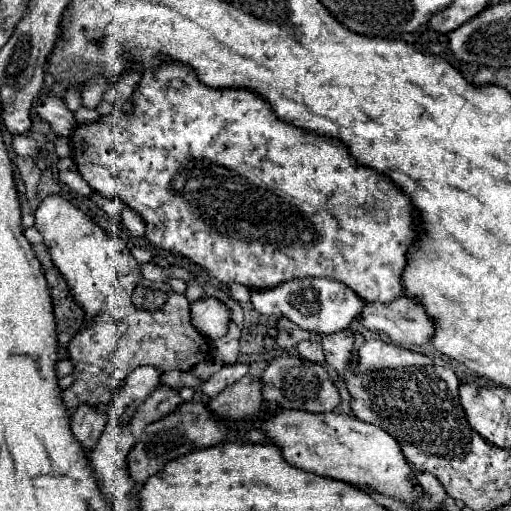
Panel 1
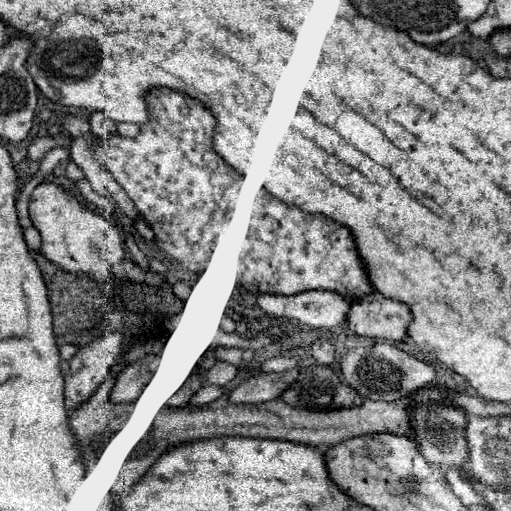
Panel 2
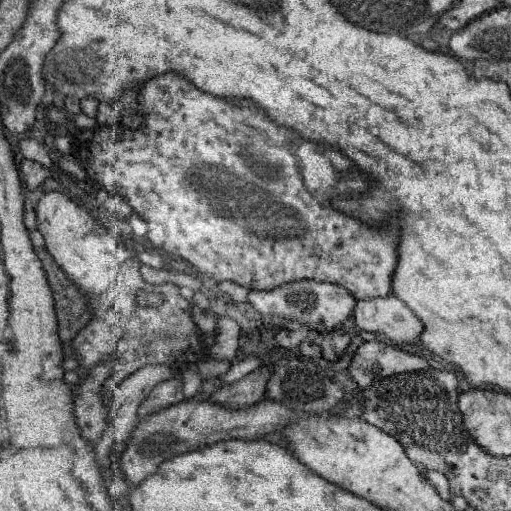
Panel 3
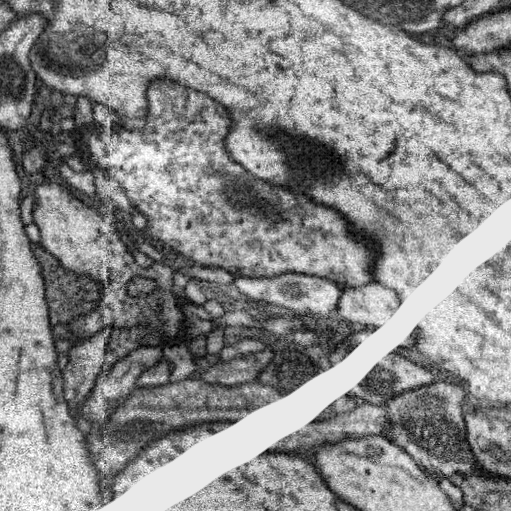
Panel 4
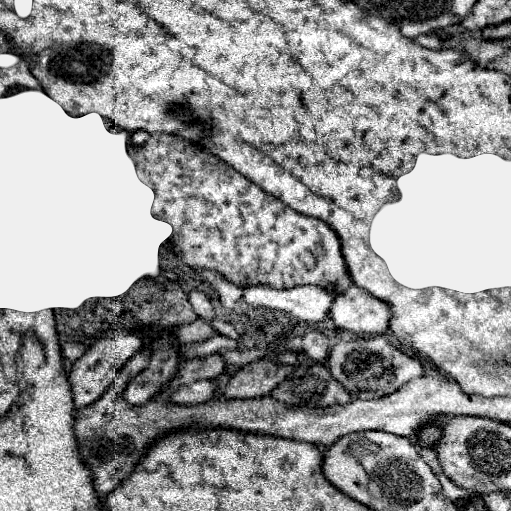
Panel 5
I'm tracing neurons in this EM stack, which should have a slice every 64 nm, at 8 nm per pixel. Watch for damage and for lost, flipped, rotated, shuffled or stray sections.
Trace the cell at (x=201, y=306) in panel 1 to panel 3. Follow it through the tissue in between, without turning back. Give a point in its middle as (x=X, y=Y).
(x=207, y=323)

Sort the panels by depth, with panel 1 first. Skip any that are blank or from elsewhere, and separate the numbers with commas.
1, 3, 4, 2, 5

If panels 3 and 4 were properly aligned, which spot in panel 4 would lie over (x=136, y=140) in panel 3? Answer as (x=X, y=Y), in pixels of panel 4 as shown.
(x=131, y=134)

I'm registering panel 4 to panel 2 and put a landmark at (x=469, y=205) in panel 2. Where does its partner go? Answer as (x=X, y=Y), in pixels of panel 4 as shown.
(x=455, y=190)

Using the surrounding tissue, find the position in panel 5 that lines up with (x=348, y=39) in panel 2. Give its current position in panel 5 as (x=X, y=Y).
(x=337, y=34)

